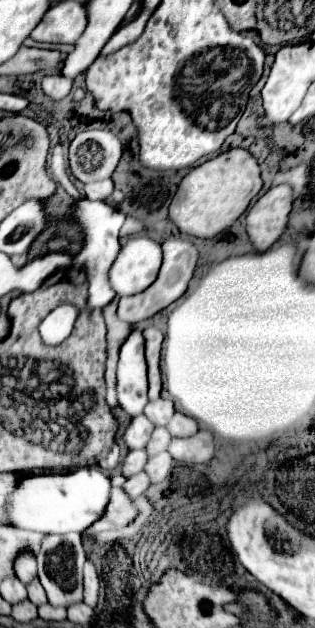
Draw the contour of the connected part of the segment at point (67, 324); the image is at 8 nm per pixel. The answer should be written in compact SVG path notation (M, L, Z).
M71 304L55 308L55 312L51 312L41 322L41 338L43 338L43 342L47 346L61 344L71 334L77 314L79 314L79 310L75 306L71 306Z

